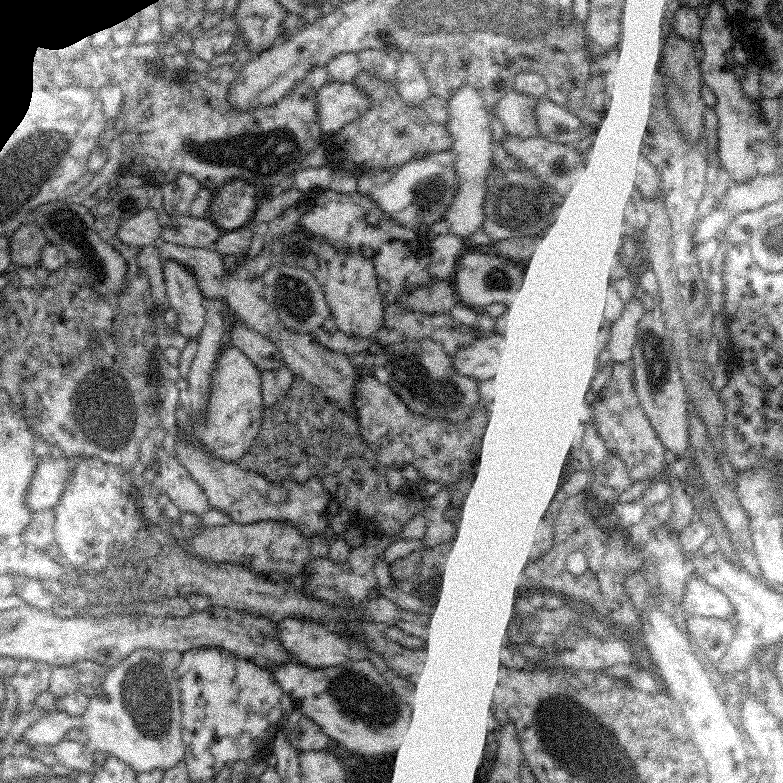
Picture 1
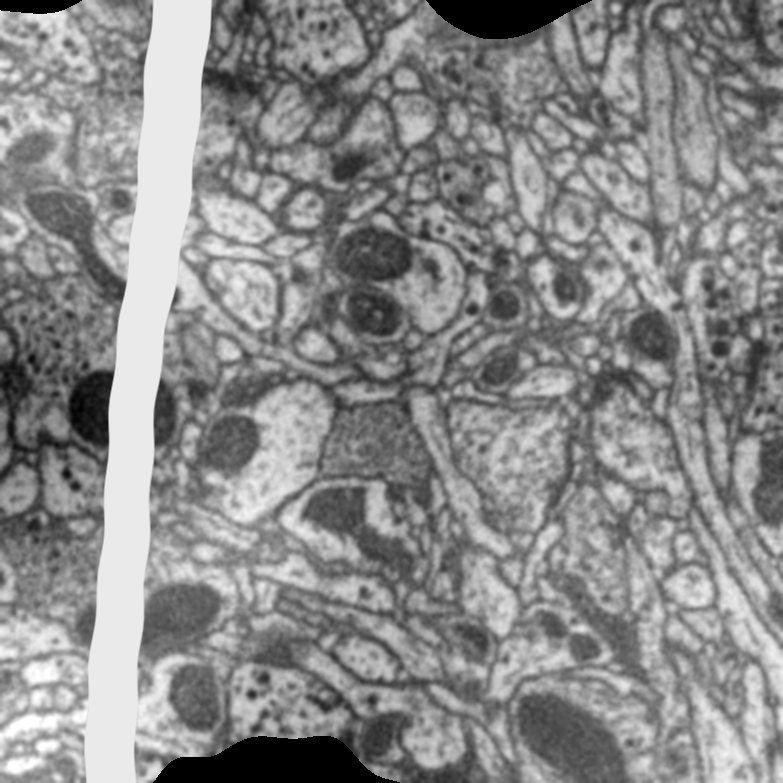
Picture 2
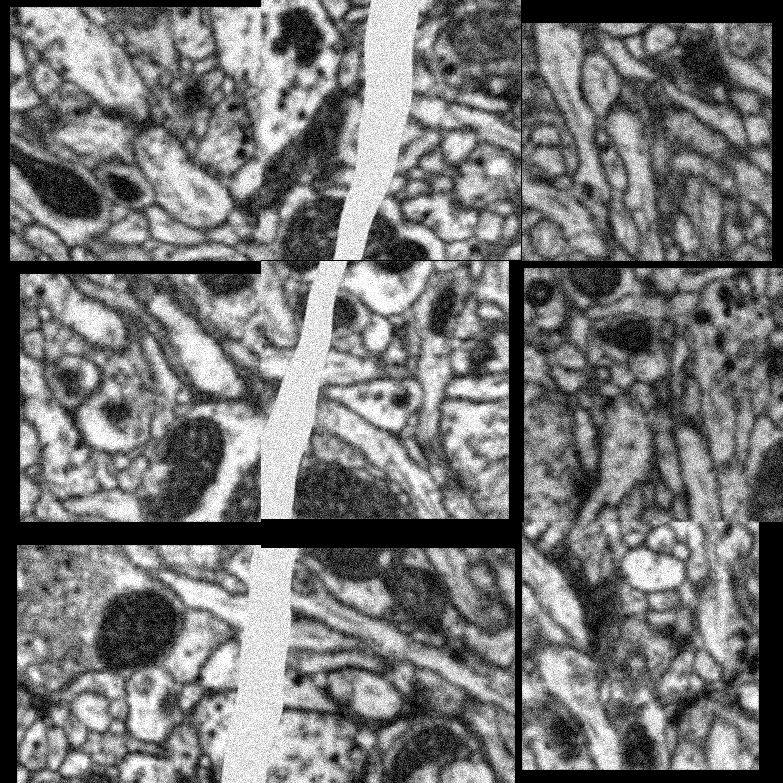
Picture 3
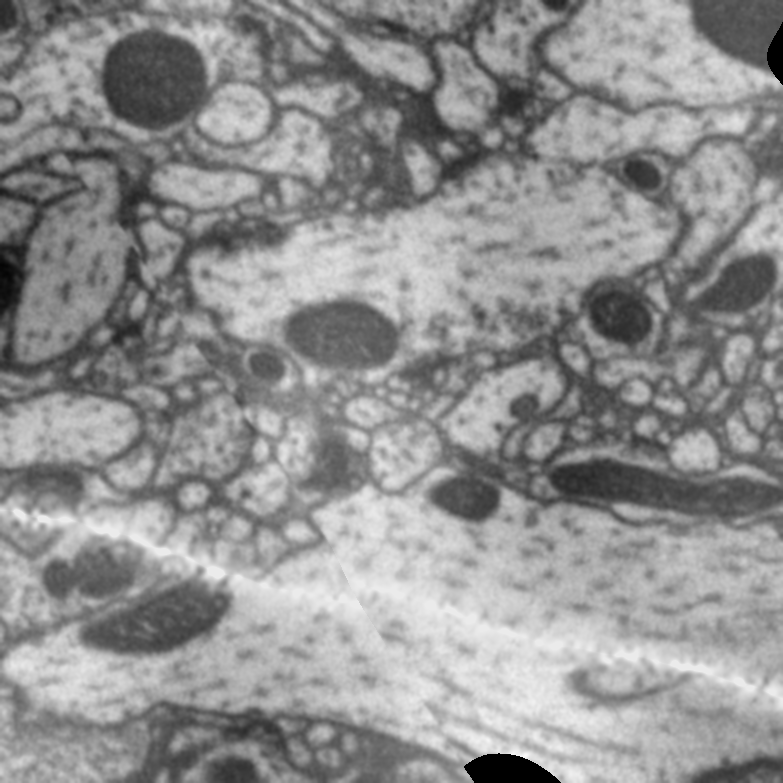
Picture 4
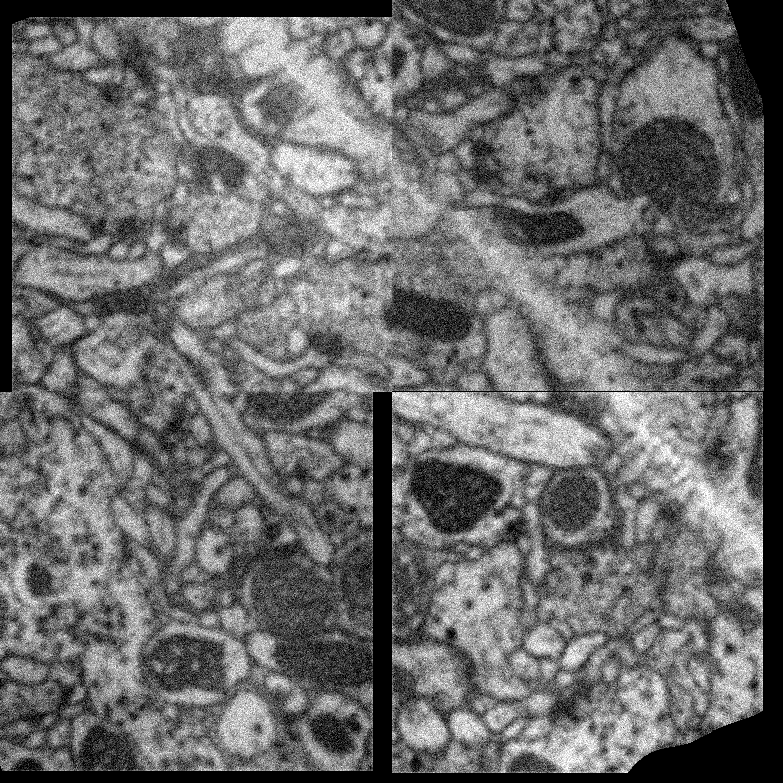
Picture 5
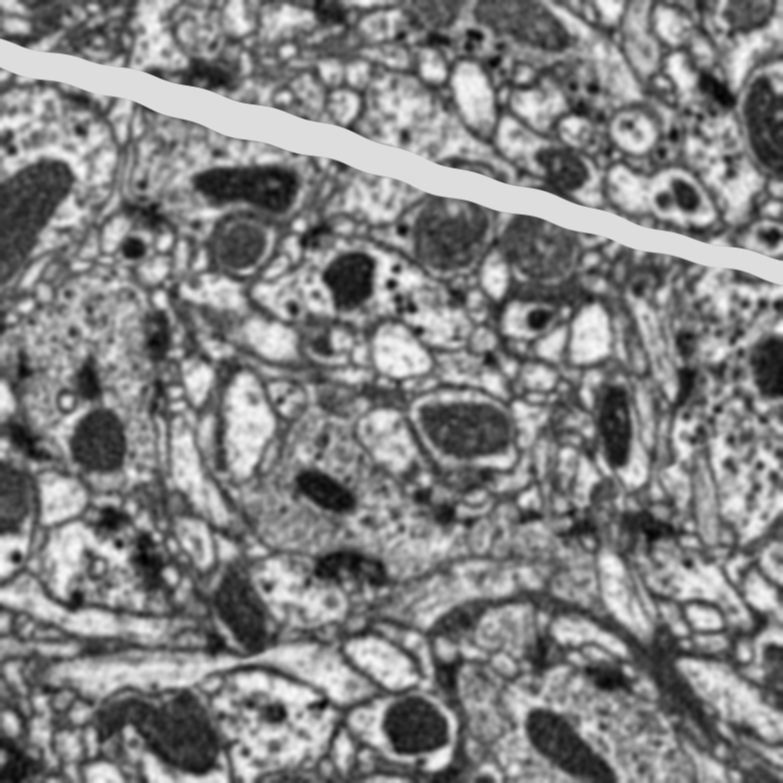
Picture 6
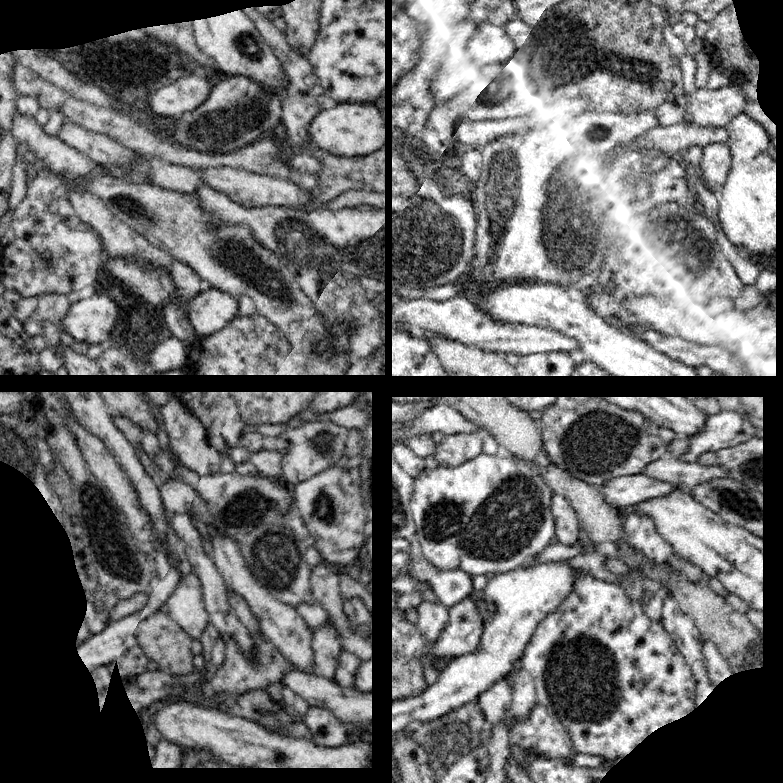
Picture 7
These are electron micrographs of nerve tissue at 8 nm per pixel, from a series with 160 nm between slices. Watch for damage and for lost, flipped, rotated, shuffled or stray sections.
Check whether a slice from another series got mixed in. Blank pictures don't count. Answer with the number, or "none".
4

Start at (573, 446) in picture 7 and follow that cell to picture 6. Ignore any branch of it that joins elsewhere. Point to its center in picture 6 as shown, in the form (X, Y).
(200, 379)

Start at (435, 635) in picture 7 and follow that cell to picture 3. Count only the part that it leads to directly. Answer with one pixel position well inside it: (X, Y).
(457, 145)

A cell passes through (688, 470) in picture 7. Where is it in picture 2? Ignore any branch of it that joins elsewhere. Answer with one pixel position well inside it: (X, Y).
(216, 247)

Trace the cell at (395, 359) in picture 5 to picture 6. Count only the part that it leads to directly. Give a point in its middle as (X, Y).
(384, 431)

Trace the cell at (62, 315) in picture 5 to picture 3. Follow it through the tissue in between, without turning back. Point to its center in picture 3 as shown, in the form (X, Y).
(649, 572)

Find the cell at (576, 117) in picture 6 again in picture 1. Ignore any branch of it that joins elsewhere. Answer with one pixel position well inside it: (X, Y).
(560, 125)

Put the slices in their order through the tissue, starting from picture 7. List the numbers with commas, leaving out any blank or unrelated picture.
7, 3, 2, 1, 6, 5

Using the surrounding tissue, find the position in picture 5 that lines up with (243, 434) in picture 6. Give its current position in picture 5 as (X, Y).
(511, 341)

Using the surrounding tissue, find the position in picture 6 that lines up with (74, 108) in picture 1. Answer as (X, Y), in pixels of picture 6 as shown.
(66, 137)

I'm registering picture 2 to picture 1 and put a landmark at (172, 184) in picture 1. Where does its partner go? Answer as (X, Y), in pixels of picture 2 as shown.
(229, 194)

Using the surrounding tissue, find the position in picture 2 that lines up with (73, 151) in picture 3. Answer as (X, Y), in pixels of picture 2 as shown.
(53, 146)

